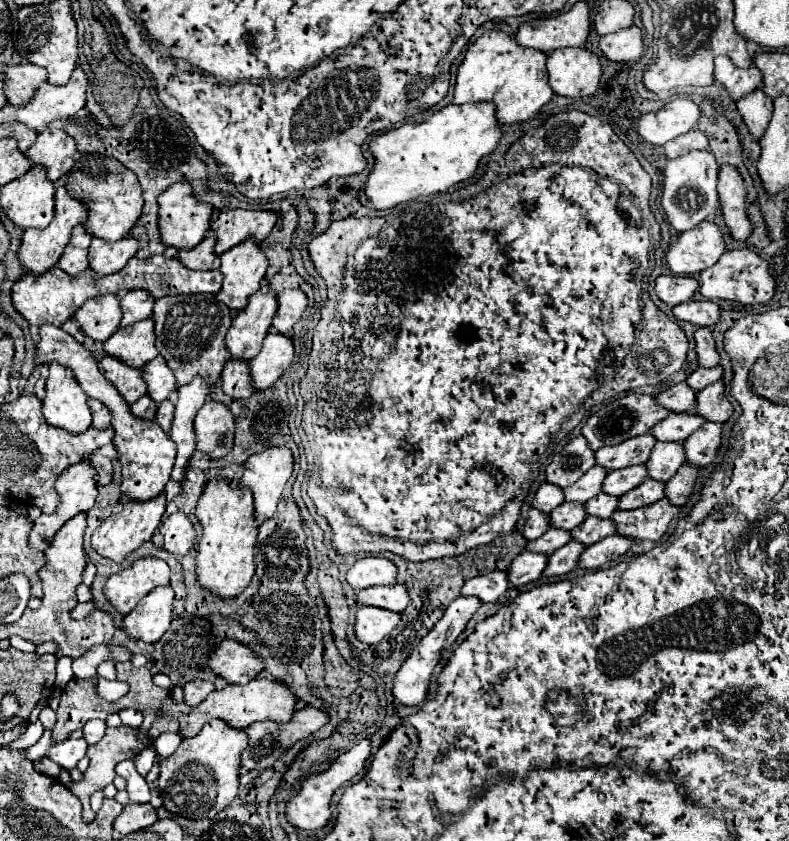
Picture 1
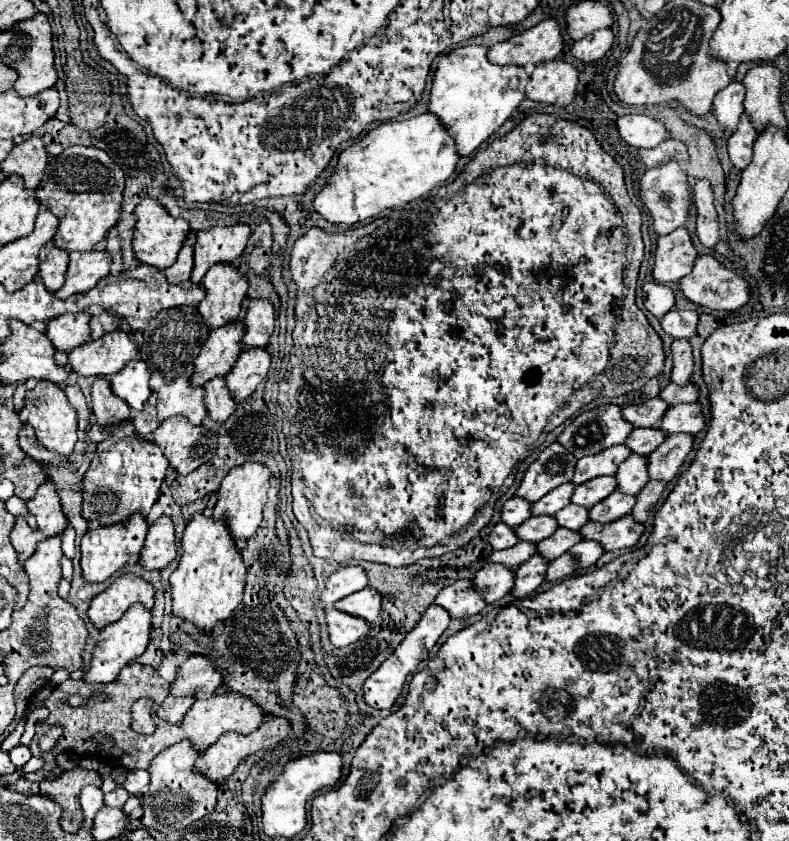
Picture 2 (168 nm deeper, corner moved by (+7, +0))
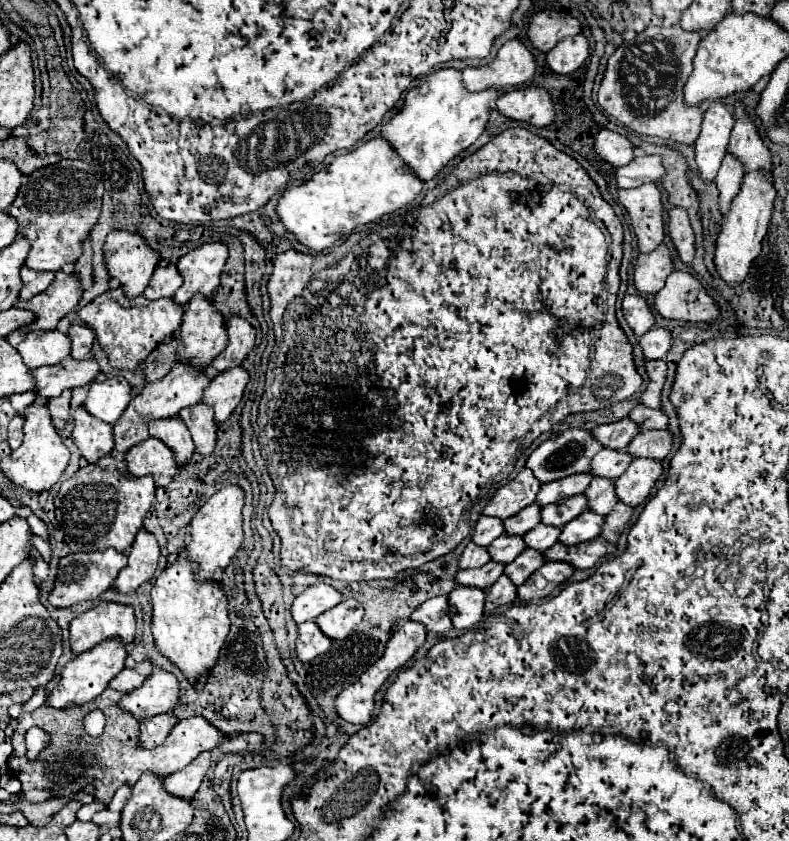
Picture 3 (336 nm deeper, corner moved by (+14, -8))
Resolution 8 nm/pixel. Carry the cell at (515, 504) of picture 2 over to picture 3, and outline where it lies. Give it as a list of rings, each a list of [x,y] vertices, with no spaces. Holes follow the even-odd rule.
[[[480,516],[480,520],[476,522],[474,534],[472,534],[472,542],[488,548],[490,542],[494,542],[498,536],[502,534],[502,520],[494,520],[490,516]]]

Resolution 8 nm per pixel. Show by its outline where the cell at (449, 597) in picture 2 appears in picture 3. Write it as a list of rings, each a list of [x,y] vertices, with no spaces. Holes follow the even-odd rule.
[[[436,596],[426,600],[424,604],[420,604],[410,620],[424,624],[426,632],[434,632],[434,634],[442,634],[446,630],[450,630],[450,614],[448,614],[448,604],[446,604],[446,596]]]

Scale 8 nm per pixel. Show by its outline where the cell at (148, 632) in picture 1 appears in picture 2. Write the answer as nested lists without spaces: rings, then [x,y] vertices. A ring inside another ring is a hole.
[[[137,602],[117,622],[109,624],[101,630],[101,636],[97,640],[97,648],[93,652],[93,660],[91,660],[89,670],[83,678],[89,682],[101,682],[101,684],[113,682],[123,664],[133,662],[137,656],[141,656],[147,650],[149,638],[151,638],[151,610]]]

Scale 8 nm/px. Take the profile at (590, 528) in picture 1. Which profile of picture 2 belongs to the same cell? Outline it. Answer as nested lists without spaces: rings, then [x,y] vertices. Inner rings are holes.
[[[559,528],[553,536],[541,540],[537,544],[537,552],[543,554],[547,560],[555,560],[561,554],[565,554],[569,548],[579,544],[583,540],[579,530],[569,530],[569,528]]]

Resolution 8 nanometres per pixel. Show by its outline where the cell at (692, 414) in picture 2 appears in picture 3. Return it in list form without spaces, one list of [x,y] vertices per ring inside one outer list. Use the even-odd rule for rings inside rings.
[[[654,430],[654,432],[640,432],[634,436],[634,440],[628,444],[626,452],[632,458],[652,458],[662,460],[668,456],[672,448],[670,432],[668,430]]]

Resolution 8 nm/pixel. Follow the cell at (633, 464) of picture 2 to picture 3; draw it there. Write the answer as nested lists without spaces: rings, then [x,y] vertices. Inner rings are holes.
[[[594,478],[588,484],[588,492],[584,492],[584,496],[588,498],[588,510],[592,510],[594,514],[600,514],[600,516],[606,516],[618,502],[618,500],[614,500],[614,482],[612,480]]]

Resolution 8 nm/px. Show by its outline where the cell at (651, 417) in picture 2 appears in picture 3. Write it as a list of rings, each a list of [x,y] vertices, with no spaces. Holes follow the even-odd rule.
[[[622,418],[612,424],[602,424],[592,430],[594,440],[598,440],[604,448],[626,450],[626,444],[638,434],[638,424],[630,422],[630,418]]]

